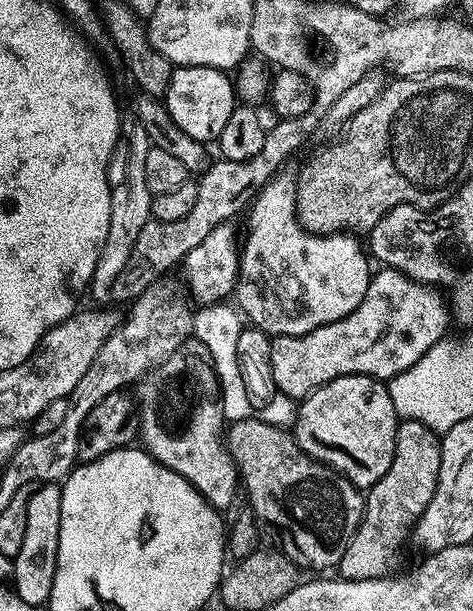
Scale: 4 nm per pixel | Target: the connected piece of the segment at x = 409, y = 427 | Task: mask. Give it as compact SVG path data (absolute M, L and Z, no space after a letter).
M404 419L395 434L393 461L385 469L385 477L366 492L363 500L363 520L353 533L337 568L341 579L378 579L391 563L391 550L403 539L403 534L414 526L416 519L429 505L435 492L441 469L440 436L421 421Z

